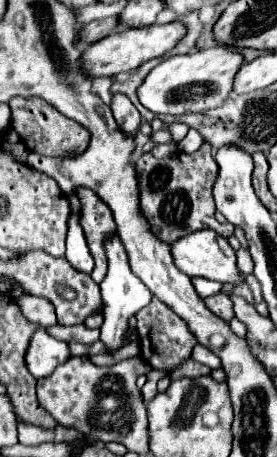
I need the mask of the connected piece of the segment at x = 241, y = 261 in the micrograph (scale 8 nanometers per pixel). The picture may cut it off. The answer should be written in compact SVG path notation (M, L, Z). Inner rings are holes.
M245 248L237 250L237 264L239 264L239 270L245 272L245 276L253 272L253 260L251 260L249 250L245 250Z

